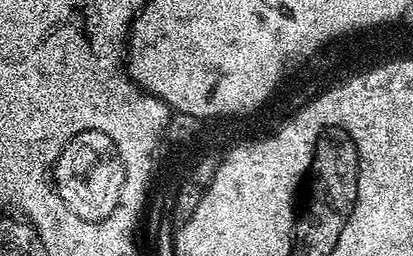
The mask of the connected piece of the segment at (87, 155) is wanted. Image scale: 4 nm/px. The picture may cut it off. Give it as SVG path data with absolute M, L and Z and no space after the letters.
M80 128L77 132L72 132L72 136L64 140L64 144L60 144L54 164L48 164L48 188L57 199L62 200L62 208L67 210L69 215L77 216L91 228L107 225L107 220L116 215L121 205L120 200L114 198L114 186L119 186L124 180L119 156L120 147L118 142L114 142L114 134L96 128Z

